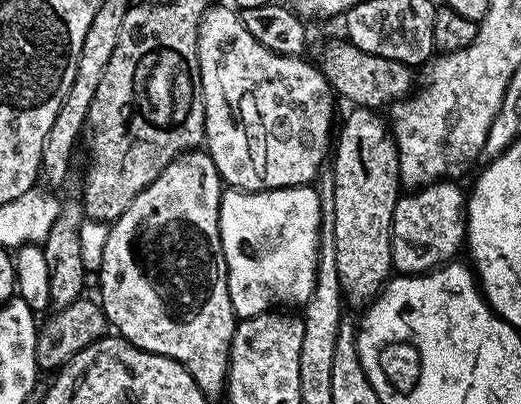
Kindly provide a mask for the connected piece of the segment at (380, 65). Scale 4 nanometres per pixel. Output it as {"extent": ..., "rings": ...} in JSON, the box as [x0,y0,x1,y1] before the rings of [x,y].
{"extent":[317,39,415,108],"rings":[[[343,39],[327,44],[317,65],[332,90],[355,107],[382,108],[383,103],[390,105],[398,99],[406,98],[415,85],[414,70],[406,63],[365,53]]]}

